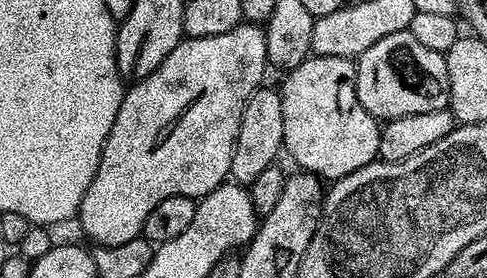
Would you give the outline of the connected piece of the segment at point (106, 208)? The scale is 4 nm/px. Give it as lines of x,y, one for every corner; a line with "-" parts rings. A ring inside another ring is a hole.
243,21
228,33
195,39
182,37
172,47
165,52
167,55
159,61
155,71
125,88
116,121
112,121
98,162
96,177
92,177
92,185
88,185
78,206
77,222
82,222
82,231
91,239
91,244
100,247
124,245
124,241
141,236
148,213
152,213
164,197
203,197
227,182
246,101
251,93
263,86
265,79
262,78
268,72
266,32
259,24
257,27

